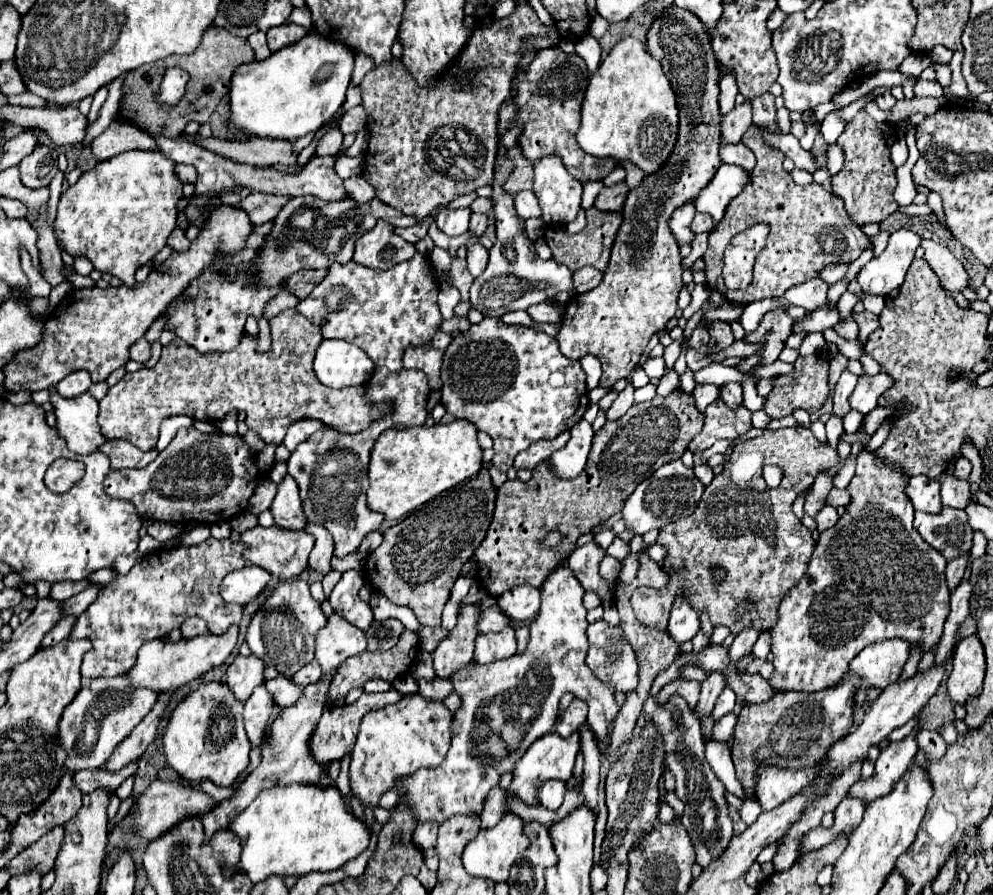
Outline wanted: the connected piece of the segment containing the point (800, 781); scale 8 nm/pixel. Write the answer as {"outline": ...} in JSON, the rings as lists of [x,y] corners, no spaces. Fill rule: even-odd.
{"outline":[[[760,767],[760,775],[756,779],[756,799],[762,803],[764,811],[774,809],[776,805],[790,799],[802,787],[810,785],[818,775],[816,769],[778,769],[778,767]]]}

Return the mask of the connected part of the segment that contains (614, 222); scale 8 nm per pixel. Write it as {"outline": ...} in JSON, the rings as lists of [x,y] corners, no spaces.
{"outline":[[[592,207],[586,211],[587,224],[582,231],[578,234],[570,235],[566,233],[564,227],[548,227],[546,229],[546,243],[548,247],[552,249],[552,257],[570,267],[572,271],[578,271],[586,265],[592,265],[600,271],[604,271],[608,267],[608,259],[610,259],[610,249],[612,249],[612,243],[614,243],[614,237],[616,237],[616,231],[622,223],[622,215],[620,213],[604,213],[604,211],[598,211],[596,207]]]}

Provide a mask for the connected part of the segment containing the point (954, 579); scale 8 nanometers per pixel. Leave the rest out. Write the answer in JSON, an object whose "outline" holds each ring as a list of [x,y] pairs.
{"outline":[[[962,553],[960,557],[954,557],[952,561],[948,561],[948,567],[946,567],[946,577],[948,577],[948,585],[950,585],[950,589],[958,587],[960,577],[964,575],[964,571],[966,571],[968,563],[970,563],[970,553]]]}

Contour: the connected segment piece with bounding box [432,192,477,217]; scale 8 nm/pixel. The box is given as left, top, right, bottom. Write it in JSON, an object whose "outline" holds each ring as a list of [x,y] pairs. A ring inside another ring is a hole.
{"outline":[[[475,192],[459,196],[456,199],[454,199],[454,201],[450,202],[447,205],[438,206],[436,208],[436,211],[434,211],[434,213],[432,213],[432,217],[434,217],[434,215],[436,215],[436,213],[439,213],[439,211],[440,211],[440,209],[442,209],[442,207],[448,207],[449,209],[458,209],[460,207],[468,207],[472,204],[472,202],[476,198],[477,198],[477,195]]]}

